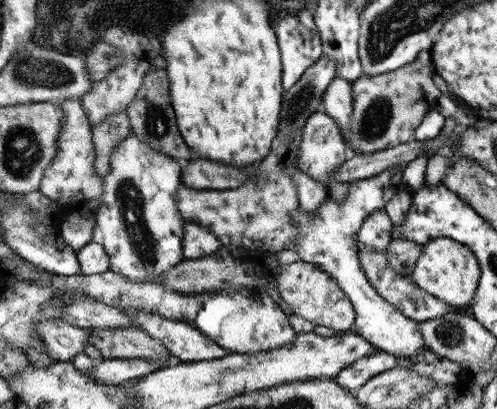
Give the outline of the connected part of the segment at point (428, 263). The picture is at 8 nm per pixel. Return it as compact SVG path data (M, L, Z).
M438 237L422 245L422 253L410 274L416 286L454 306L470 304L479 285L481 268L475 254L451 238Z

